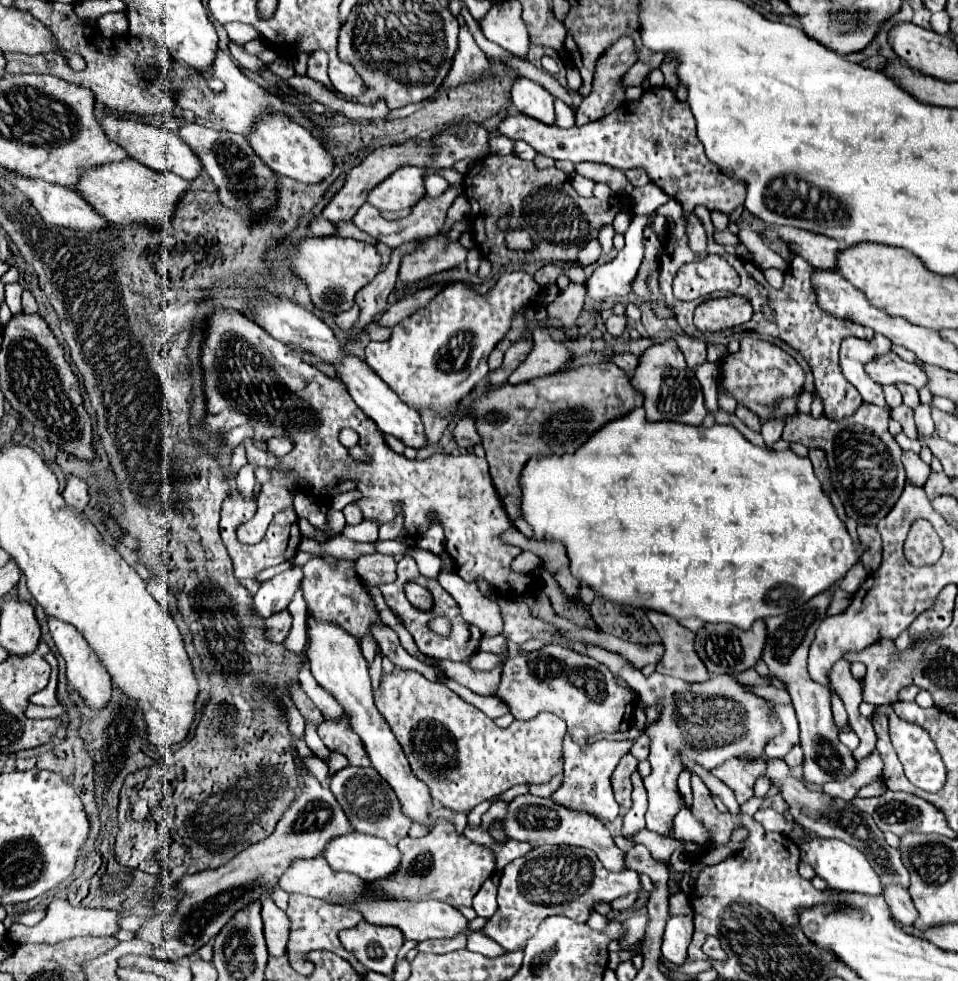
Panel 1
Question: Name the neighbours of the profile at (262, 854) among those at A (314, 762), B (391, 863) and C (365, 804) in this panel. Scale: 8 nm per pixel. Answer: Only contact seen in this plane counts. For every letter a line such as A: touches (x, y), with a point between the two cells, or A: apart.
A: touches (310, 772)
B: touches (334, 836)
C: touches (340, 806)

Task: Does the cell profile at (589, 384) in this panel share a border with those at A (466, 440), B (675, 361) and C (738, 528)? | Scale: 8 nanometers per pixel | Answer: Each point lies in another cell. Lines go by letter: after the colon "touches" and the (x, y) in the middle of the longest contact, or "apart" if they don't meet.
A: touches (476, 425)
B: touches (638, 390)
C: touches (558, 454)

